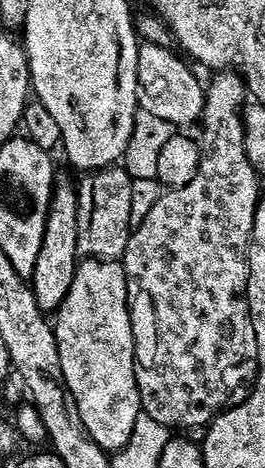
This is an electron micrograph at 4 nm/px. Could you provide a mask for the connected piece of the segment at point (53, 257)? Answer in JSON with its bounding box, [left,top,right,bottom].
[31,178,81,315]

